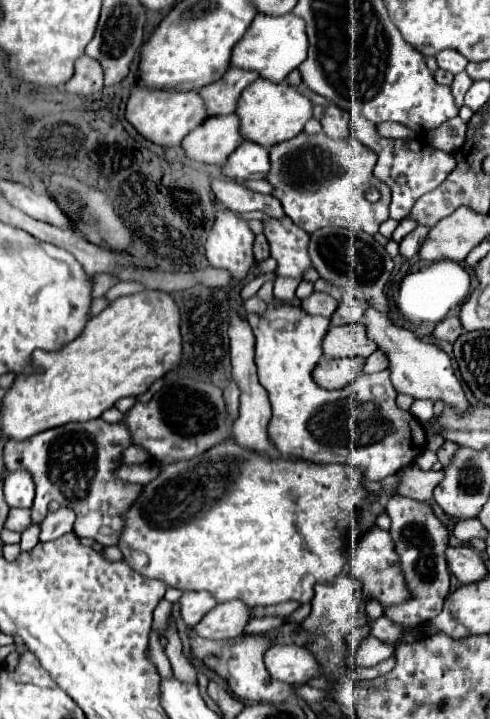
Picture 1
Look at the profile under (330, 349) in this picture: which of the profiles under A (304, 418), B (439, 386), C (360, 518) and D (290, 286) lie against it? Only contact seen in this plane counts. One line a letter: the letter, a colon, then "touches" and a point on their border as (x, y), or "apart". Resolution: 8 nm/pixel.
A: touches (322, 340)
B: touches (367, 335)
C: apart
D: apart

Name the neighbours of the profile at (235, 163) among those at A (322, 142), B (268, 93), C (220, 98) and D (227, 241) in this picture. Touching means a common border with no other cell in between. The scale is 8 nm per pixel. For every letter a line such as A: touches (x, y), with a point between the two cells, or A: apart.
A: touches (269, 164)
B: touches (257, 142)
C: apart
D: apart

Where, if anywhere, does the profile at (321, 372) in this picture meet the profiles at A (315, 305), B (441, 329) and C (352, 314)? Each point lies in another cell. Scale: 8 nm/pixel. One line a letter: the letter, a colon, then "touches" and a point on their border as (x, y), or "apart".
A: apart
B: apart
C: apart

